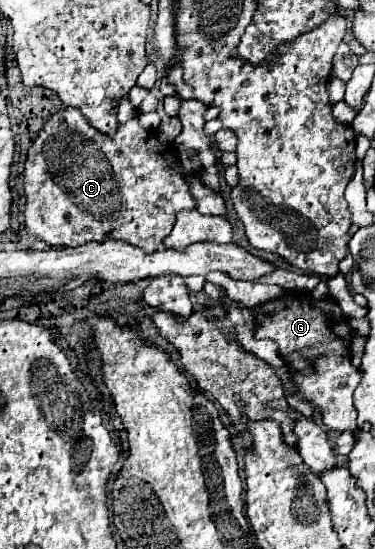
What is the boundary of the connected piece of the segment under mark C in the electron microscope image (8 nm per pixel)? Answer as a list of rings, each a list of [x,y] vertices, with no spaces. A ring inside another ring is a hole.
[[[128,94],[124,96],[124,100],[120,100],[118,104],[118,130],[116,136],[104,136],[102,132],[96,132],[96,128],[92,128],[88,124],[88,120],[84,120],[82,112],[76,112],[76,108],[62,108],[58,112],[54,112],[50,116],[50,120],[44,124],[44,128],[38,132],[38,138],[34,140],[34,144],[28,150],[28,158],[26,158],[26,168],[24,168],[24,192],[26,192],[26,232],[32,240],[46,240],[50,246],[64,246],[64,248],[72,248],[72,246],[82,246],[86,242],[104,242],[104,240],[124,240],[128,244],[134,244],[146,252],[154,252],[158,250],[158,246],[162,244],[162,240],[170,234],[170,230],[174,228],[176,222],[176,214],[180,210],[196,210],[198,202],[196,198],[190,194],[190,188],[186,184],[186,178],[182,176],[180,168],[178,168],[178,150],[174,144],[168,142],[160,142],[154,130],[146,130],[138,124],[136,120],[136,108],[130,104]]]

